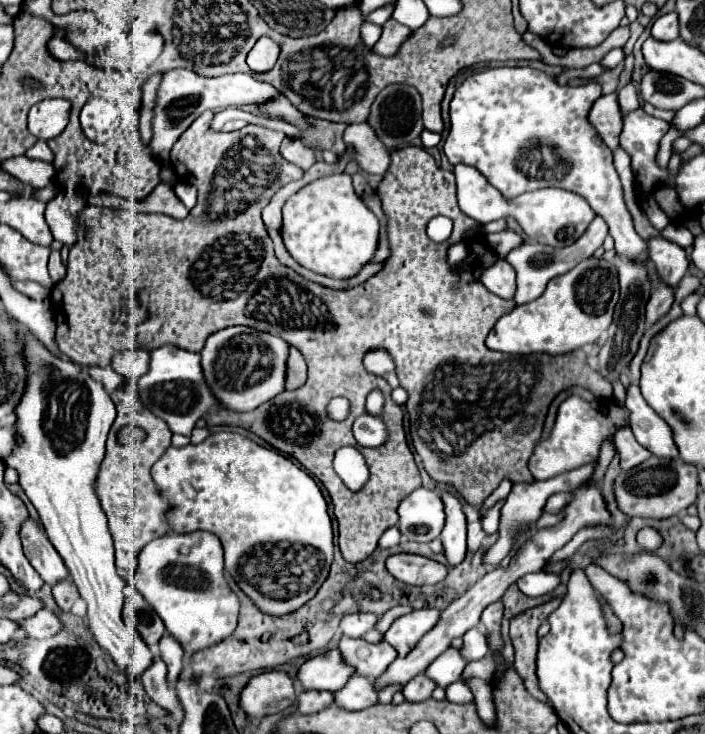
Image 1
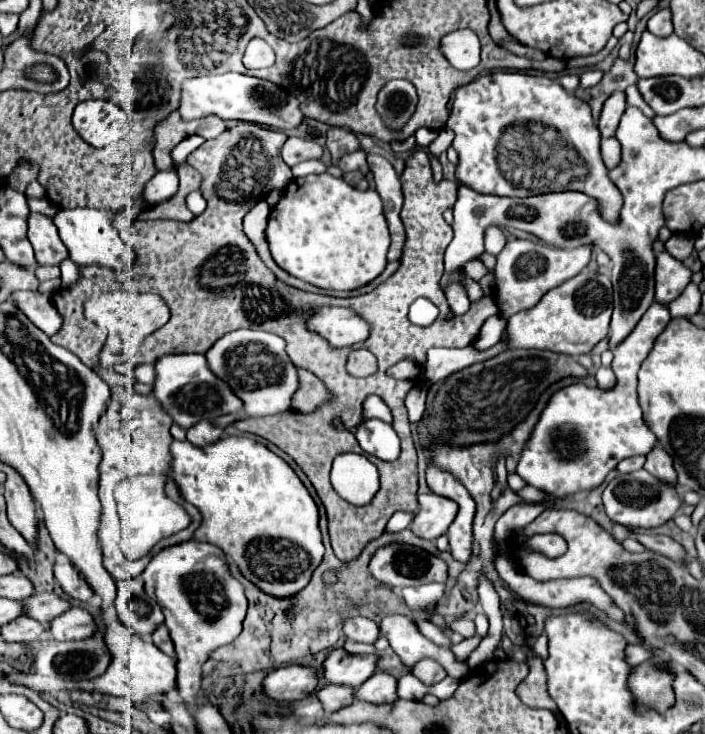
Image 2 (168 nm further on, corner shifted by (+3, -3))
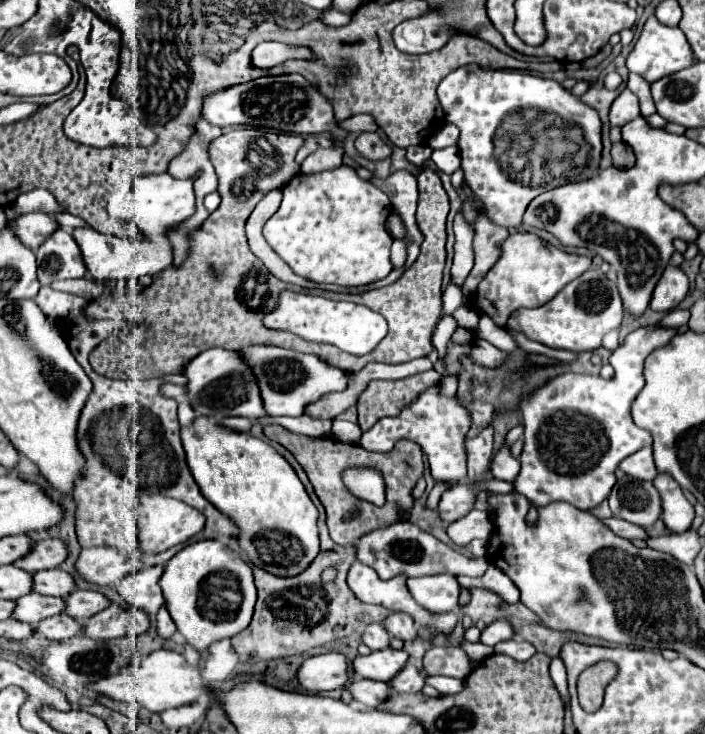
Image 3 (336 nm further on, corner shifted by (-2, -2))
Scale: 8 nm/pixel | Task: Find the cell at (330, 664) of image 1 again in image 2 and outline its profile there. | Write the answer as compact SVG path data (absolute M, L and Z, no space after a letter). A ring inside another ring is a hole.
M334 649L324 661L324 675L330 683L360 687L370 675L376 673L378 655L350 655L344 649Z

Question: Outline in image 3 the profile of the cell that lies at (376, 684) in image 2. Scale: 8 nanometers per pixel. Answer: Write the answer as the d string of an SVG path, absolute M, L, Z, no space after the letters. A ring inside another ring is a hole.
M407 664L395 678L391 678L391 682L389 682L389 688L393 690L393 692L401 692L401 694L417 694L417 692L421 692L421 688L423 688L425 684L423 684L423 674L415 668L415 666L411 666L411 664Z

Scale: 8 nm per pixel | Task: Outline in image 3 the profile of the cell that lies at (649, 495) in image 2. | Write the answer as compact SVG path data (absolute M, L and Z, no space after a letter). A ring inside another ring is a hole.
M621 476L609 494L611 512L637 526L651 526L659 520L663 506L659 490L653 482L637 480L631 476Z

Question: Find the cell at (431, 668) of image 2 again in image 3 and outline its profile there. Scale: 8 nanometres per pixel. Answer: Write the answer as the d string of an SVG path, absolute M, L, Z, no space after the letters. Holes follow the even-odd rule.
M433 646L423 656L423 672L429 676L441 674L441 676L463 680L471 672L471 664L469 664L467 654L461 648L453 648L453 646L435 648Z

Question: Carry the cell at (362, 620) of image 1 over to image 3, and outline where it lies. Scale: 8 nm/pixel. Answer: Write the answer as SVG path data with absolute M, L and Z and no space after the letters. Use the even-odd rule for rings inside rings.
M367 624L363 632L363 644L369 646L371 650L383 650L389 646L389 634L383 624Z

